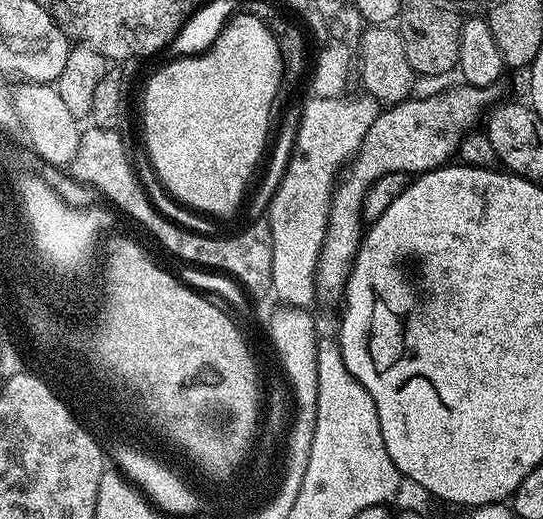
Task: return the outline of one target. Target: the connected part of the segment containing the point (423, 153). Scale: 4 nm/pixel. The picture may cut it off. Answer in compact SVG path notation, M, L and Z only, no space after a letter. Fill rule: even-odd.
M457 83L454 89L421 97L418 101L406 99L378 112L356 157L349 162L333 187L333 198L329 200L329 222L315 275L315 301L318 306L342 304L345 285L361 246L363 199L371 186L388 173L420 175L430 169L440 169L458 152L465 135L478 128L483 114L498 100L497 91L493 87L477 89L474 85Z

